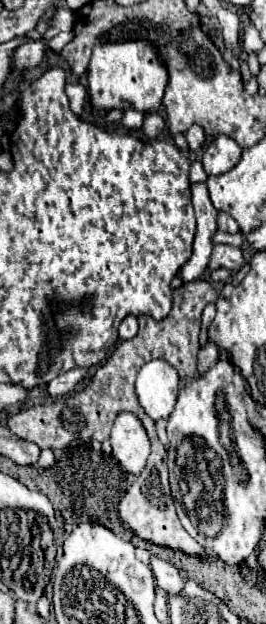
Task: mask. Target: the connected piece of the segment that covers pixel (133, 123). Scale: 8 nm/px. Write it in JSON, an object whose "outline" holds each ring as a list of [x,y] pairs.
{"outline":[[[128,110],[122,118],[122,124],[126,128],[132,128],[132,130],[138,130],[142,124],[144,124],[144,114],[138,112],[138,110]]]}

